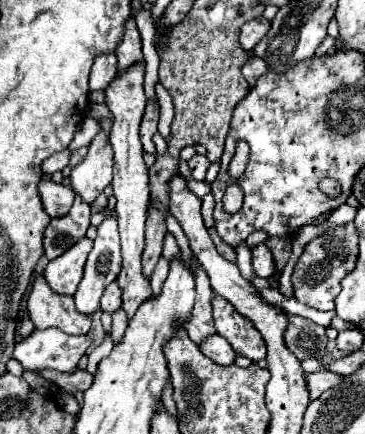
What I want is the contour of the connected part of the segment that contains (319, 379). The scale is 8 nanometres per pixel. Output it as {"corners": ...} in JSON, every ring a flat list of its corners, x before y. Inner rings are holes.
{"corners":[[314,372,314,374,306,374,306,382,308,382,308,390,310,390,310,400,316,400,322,392,326,392,328,388,334,388,336,384,342,384,344,376,334,374,334,372]]}

